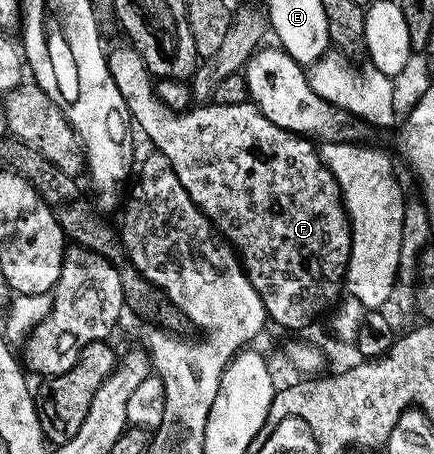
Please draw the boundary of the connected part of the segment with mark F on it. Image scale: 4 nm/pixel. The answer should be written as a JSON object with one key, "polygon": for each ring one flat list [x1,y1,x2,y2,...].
{"polygon":[[131,44,124,45,110,49,107,57,109,71,127,104,130,119,141,125,153,145,150,147,167,156,175,176,179,176,179,184,187,188,187,196,191,196,213,229,237,251,245,274,263,300,268,321,285,330,301,330,311,325,342,297,351,250,349,216,341,200,341,189,329,167,321,161,314,143,271,124,250,101,231,104,221,100,218,106,197,104,184,113,172,111,156,94,154,75,145,67,141,53]]}

